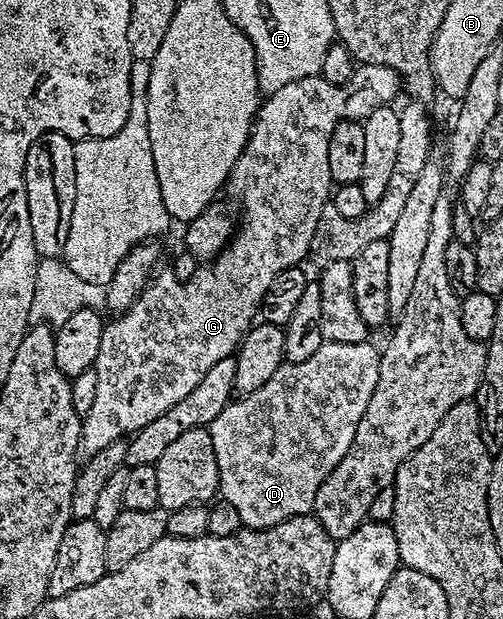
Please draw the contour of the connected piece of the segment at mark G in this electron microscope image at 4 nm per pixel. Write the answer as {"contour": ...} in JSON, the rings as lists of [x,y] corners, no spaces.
{"contour":[[[365,63],[356,66],[353,77],[348,83],[333,85],[318,74],[313,77],[305,77],[301,81],[293,81],[289,85],[277,89],[277,93],[266,96],[260,102],[259,111],[255,115],[255,124],[251,127],[251,135],[247,139],[247,144],[241,153],[241,157],[237,157],[237,165],[233,165],[231,176],[229,176],[225,184],[226,194],[231,194],[239,202],[239,211],[243,214],[240,219],[238,216],[237,226],[234,228],[231,238],[227,240],[227,246],[206,265],[200,266],[195,275],[189,277],[189,281],[184,283],[170,269],[160,270],[148,283],[146,289],[135,298],[133,305],[118,317],[115,317],[112,323],[110,320],[104,326],[101,333],[101,349],[97,349],[97,357],[93,368],[95,392],[91,395],[91,404],[88,405],[87,411],[85,407],[85,414],[82,416],[83,428],[79,438],[80,456],[92,455],[99,452],[100,449],[105,449],[105,445],[109,445],[113,441],[127,439],[134,435],[142,427],[149,425],[149,421],[154,421],[156,417],[161,417],[161,413],[165,413],[165,409],[173,409],[173,405],[177,405],[177,401],[182,401],[184,397],[189,397],[189,393],[193,393],[193,388],[200,383],[201,377],[205,377],[205,373],[209,373],[209,369],[213,369],[213,365],[217,365],[217,361],[234,356],[244,335],[251,330],[256,322],[259,307],[263,304],[263,298],[265,297],[265,289],[269,289],[269,284],[273,281],[273,277],[277,277],[277,273],[281,273],[284,269],[300,266],[304,262],[302,259],[306,260],[308,258],[313,233],[317,229],[317,221],[321,221],[321,209],[325,209],[325,205],[333,194],[333,184],[329,173],[329,137],[333,133],[333,129],[345,119],[354,119],[356,121],[367,119],[373,109],[394,104],[396,102],[394,99],[398,95],[401,95],[401,80],[396,71],[389,69],[385,65],[369,65]]]}

